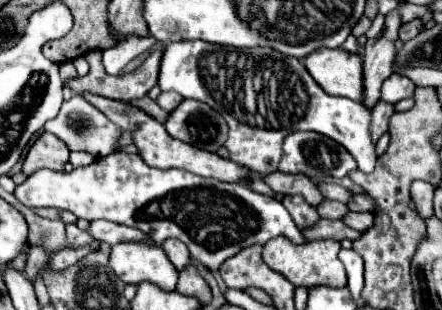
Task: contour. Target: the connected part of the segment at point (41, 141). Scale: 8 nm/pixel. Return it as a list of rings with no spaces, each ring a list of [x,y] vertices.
[[[43,133],[29,149],[27,159],[23,163],[23,173],[33,175],[39,169],[63,171],[67,161],[69,161],[69,149],[65,147],[65,143],[57,139],[53,133]]]

